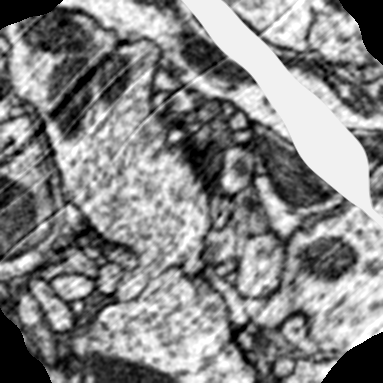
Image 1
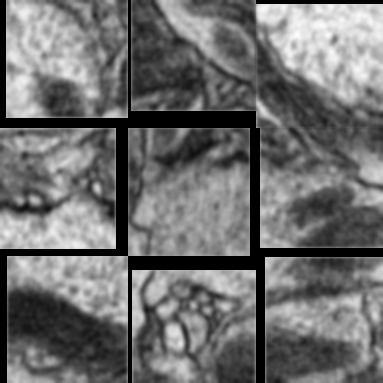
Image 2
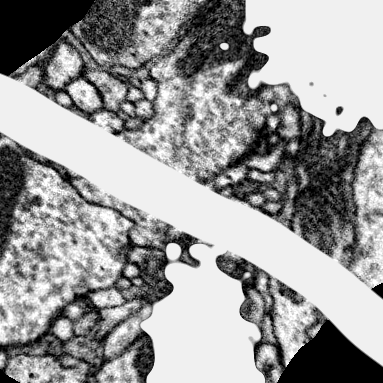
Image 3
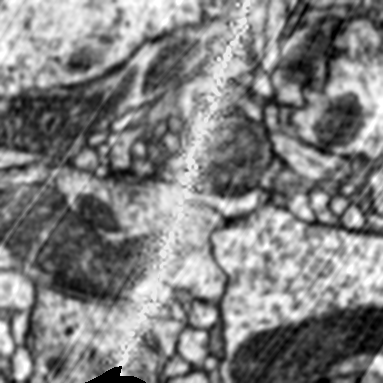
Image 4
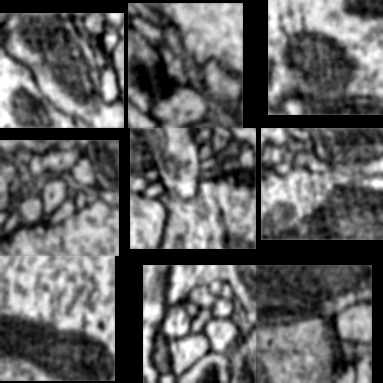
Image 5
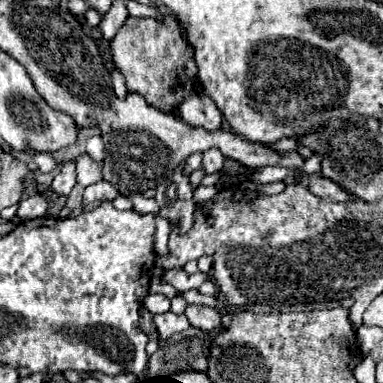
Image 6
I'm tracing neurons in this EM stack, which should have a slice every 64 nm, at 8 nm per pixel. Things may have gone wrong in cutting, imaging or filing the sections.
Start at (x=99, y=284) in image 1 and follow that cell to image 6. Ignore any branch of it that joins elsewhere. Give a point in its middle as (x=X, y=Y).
(x=158, y=303)

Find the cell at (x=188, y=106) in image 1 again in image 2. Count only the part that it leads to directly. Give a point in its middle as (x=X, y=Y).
(x=283, y=137)

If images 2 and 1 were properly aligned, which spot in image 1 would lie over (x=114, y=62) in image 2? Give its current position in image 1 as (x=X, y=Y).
(x=338, y=203)

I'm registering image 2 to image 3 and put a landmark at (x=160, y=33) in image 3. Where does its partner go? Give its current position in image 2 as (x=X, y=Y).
(x=283, y=315)

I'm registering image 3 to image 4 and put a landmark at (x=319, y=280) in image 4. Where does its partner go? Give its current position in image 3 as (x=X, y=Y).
(x=32, y=253)

